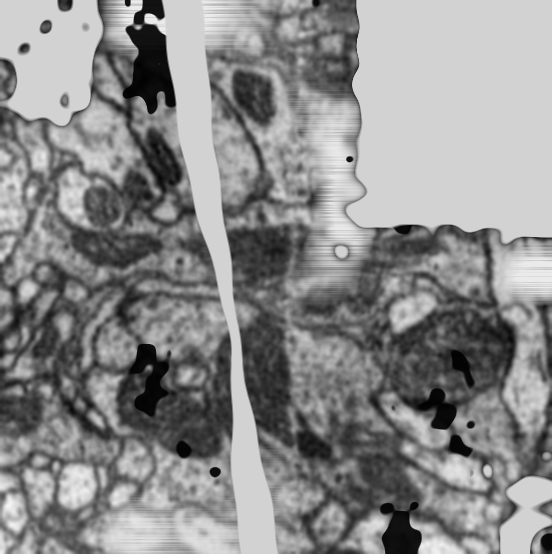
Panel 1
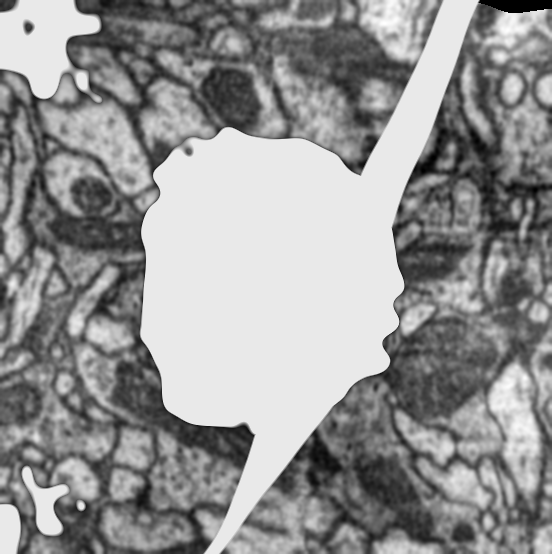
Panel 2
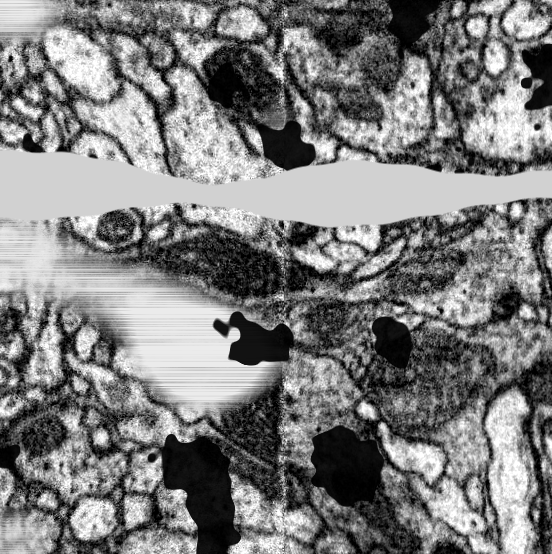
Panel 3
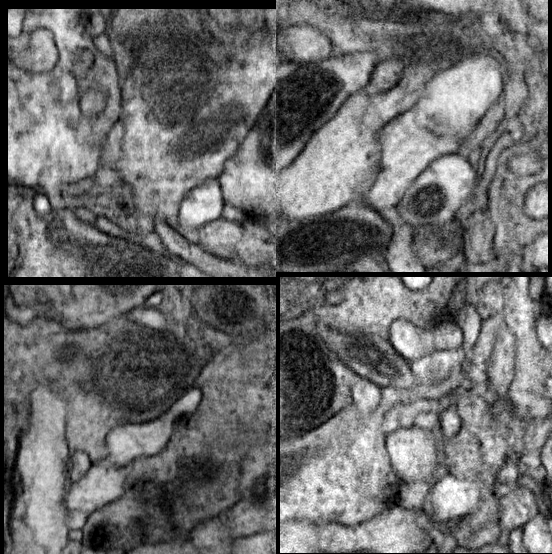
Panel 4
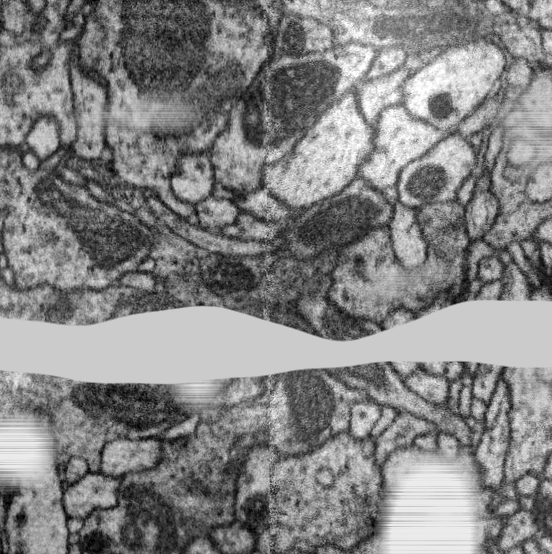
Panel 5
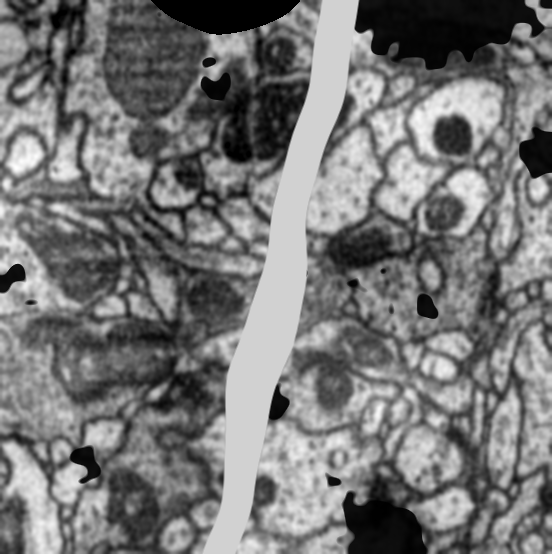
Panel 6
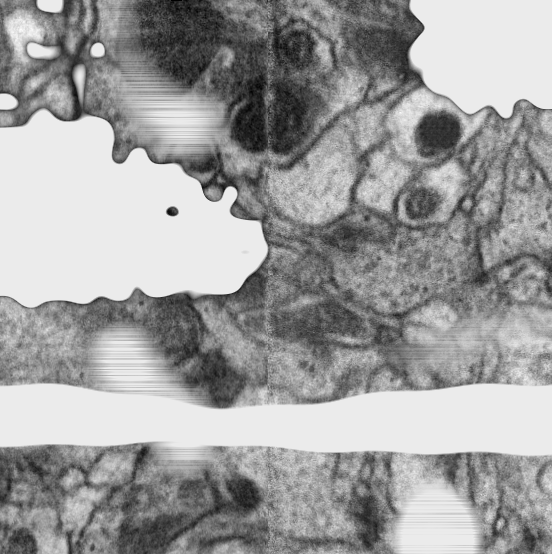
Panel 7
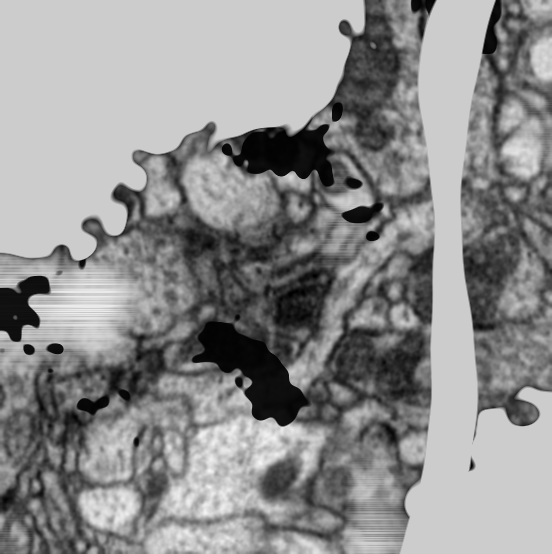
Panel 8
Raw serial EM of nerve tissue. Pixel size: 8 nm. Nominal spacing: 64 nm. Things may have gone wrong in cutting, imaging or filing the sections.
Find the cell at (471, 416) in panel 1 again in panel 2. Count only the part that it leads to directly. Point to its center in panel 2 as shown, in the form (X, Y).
(428, 376)

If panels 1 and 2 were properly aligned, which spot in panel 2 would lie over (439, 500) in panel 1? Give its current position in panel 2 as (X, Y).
(438, 512)

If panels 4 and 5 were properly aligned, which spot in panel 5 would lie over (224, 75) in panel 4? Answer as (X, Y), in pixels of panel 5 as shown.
(214, 45)

